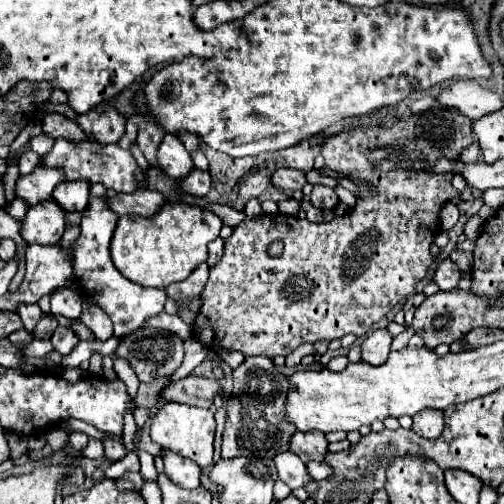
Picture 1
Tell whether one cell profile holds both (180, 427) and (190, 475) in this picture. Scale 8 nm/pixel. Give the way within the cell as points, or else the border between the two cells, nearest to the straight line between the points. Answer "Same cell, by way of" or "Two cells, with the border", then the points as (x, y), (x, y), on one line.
Two cells, with the border (166, 451), (176, 452), (185, 458), (190, 458), (203, 469)

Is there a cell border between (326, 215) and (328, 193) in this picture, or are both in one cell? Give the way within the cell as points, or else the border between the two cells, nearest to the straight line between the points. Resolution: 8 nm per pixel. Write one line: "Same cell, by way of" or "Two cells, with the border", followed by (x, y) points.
Two cells, with the border (308, 197), (308, 199), (311, 201), (311, 204), (313, 204), (313, 206), (316, 206), (317, 208), (334, 209)

